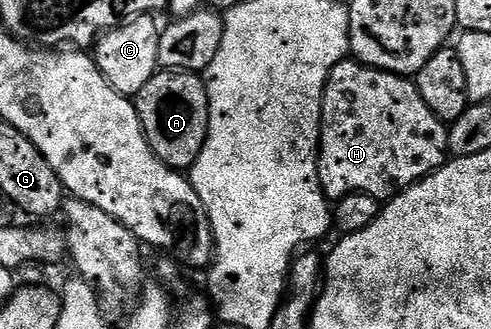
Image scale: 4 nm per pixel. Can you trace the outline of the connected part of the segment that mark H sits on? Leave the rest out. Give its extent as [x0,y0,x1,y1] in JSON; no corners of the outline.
[317,59,449,203]

